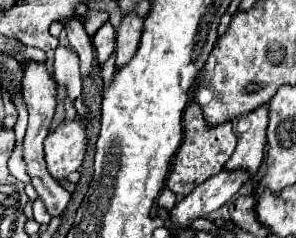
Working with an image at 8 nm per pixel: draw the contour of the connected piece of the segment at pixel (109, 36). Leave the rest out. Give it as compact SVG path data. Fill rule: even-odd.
M105 22L97 34L93 36L93 44L95 44L95 50L97 50L97 60L99 64L105 64L105 60L111 56L113 52L113 46L115 46L115 30L109 22Z

